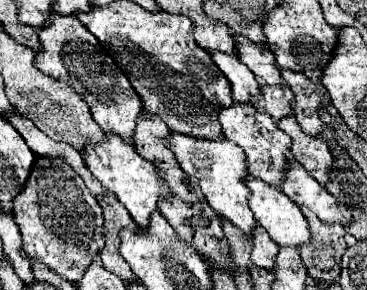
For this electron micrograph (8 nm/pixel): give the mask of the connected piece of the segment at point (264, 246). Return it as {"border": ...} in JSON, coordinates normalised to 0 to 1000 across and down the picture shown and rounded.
{"border":[[[711,779],[689,786],[684,821],[689,821],[689,869],[684,869],[689,910],[722,931],[738,931],[738,910],[749,903],[749,869],[760,869],[760,848],[738,828],[738,814]]]}

